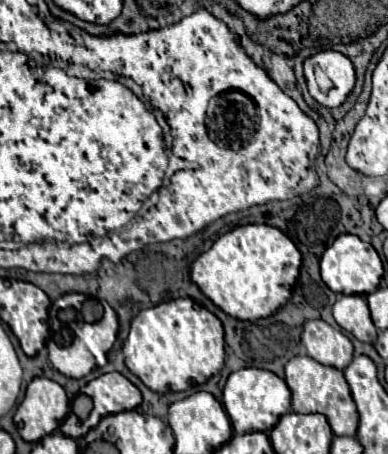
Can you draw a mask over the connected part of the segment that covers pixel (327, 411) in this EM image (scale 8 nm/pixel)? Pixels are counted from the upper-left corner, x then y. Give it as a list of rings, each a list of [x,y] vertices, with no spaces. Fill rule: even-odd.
[[[298,355],[286,363],[286,383],[292,391],[294,413],[322,413],[328,419],[334,435],[352,435],[352,437],[356,435],[358,413],[350,387],[340,369],[320,365],[312,357]]]

